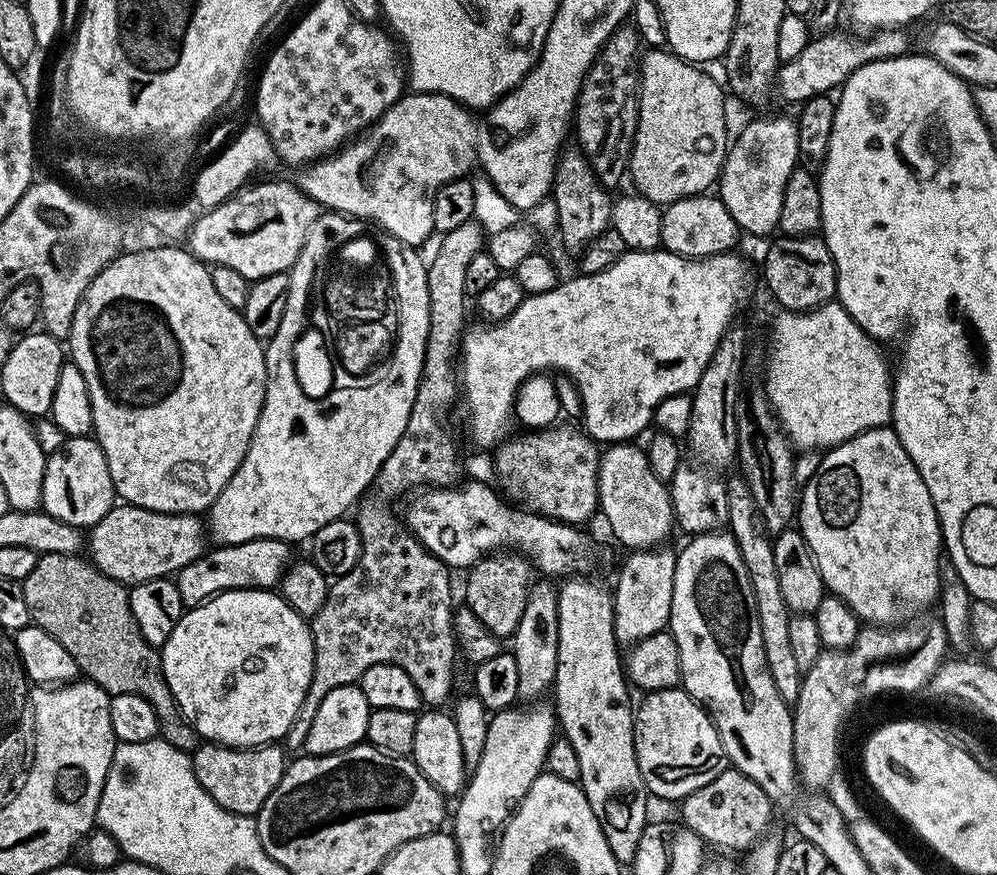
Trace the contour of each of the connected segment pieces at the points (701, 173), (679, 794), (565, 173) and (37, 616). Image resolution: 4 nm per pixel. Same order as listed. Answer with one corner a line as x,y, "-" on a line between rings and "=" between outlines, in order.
648,50
643,53
642,59
639,61
640,65
640,110
638,112
638,126
636,127
636,137
634,138
634,146
632,147
632,159
630,161
630,180
633,180
634,183
636,183
635,191
639,193
639,195
645,196
646,198
650,198
652,201
654,201
656,204
659,204
661,206
667,206
669,204
673,204
674,202
678,202
682,198
686,198
687,196
698,196
704,193
707,193
709,191
708,188
717,183
721,177
721,172
723,170
724,166
724,160
727,158
728,149
730,145
730,134
728,136
728,120
726,117
724,117
724,92
725,89
722,87
720,89
720,84
718,81
715,80
712,76
707,76
706,73
704,73
705,69
703,67
697,66
687,60
681,60
679,56
676,55
675,52
671,50
=
677,686
674,688
663,688
657,692
649,692
643,698
645,700
641,702
640,709
639,706
635,709
635,720
633,722
633,742
636,747
637,764
640,767
641,776
647,784
647,791
651,793
653,797
656,795
661,796
664,800
679,802
694,790
706,786
706,782
714,782
714,778
725,767
726,757
724,754
724,747
722,746
722,738
718,738
718,730
714,726
712,719
708,717
708,713
705,712
704,709
684,691
683,687
=
579,147
570,148
561,151
556,162
556,177
552,180
550,196
553,201
556,199
556,224
560,227
560,244
572,258
576,258
586,250
586,246
590,246
590,242
594,242
594,238
598,238
598,234
610,227
613,197
596,177
=
45,552
37,555
34,570
30,570
30,574
22,582
22,587
31,623
37,628
46,630
54,638
58,638
58,642
66,646
66,654
74,658
77,669
87,679
93,680
111,697
118,694
138,694
146,698
146,702
154,706
154,714
160,723
159,735
163,740
183,752
191,754
196,751
198,737
194,726
176,707
176,699
172,697
164,671
160,669
160,652
153,645
148,644
146,638
142,638
136,626
128,601
128,588
125,585
102,574
83,555
67,556

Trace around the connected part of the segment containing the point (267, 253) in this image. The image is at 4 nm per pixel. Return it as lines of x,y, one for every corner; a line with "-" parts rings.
274,180
253,188
244,186
216,208
207,209
186,237
187,251
209,266
230,266
249,282
288,272
322,213
321,205
315,204
303,188
292,184

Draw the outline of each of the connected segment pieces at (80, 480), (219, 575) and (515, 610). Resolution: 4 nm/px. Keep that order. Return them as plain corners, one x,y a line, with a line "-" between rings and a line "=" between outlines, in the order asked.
91,435
69,436
57,452
47,457
42,482
43,511
76,528
87,530
117,503
116,487
106,466
106,454
=
251,540
241,544
213,547
213,552
212,549
205,551
203,556
190,562
190,566
176,573
174,579
180,601
185,609
190,609
211,600
219,592
233,592
243,588
275,589
288,571
288,548
289,545
282,540
=
489,554
467,569
468,581
464,584
463,603
478,618
478,622
486,626
488,632
492,632
499,638
511,637
522,618
522,610
526,610
528,594
532,591
534,583
532,572
534,573
533,565
519,554

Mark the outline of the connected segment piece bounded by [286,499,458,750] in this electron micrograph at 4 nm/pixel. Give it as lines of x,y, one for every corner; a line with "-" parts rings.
367,500
355,509
354,515
362,538
358,562
354,570
329,583
322,610
310,620
314,670
306,698
298,706
298,714
286,737
289,749
303,749
322,698
330,690
338,690
338,686
356,684
370,666
402,666
418,688
421,701
428,706
444,706
452,692
458,642
454,637
450,569
430,554
407,527
401,526
398,520
396,525
382,501

